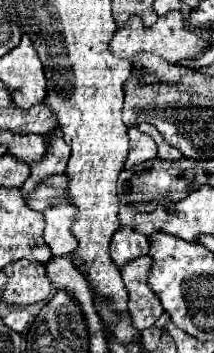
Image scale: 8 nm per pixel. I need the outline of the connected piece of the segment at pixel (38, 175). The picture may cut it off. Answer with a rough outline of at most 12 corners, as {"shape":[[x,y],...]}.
{"shape":[[62,136],[50,140],[40,162],[34,162],[30,178],[20,188],[30,196],[38,184],[66,172],[70,146]]}

